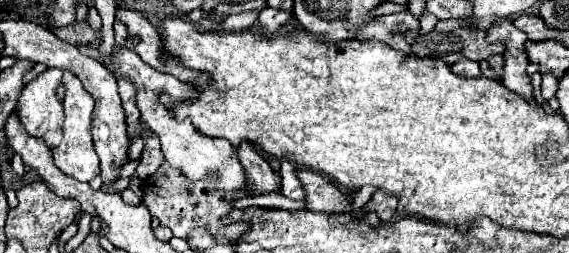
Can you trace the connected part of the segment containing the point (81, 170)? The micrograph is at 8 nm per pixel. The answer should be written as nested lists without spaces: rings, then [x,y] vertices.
[[[64,71],[62,85],[64,85],[64,113],[66,113],[66,119],[64,119],[62,141],[60,141],[60,145],[56,145],[52,149],[52,157],[54,157],[54,163],[58,165],[58,169],[62,169],[66,175],[70,175],[78,181],[92,181],[100,173],[100,161],[98,161],[98,155],[94,151],[92,137],[90,137],[90,121],[92,121],[94,99],[82,89],[82,83],[70,71]]]

